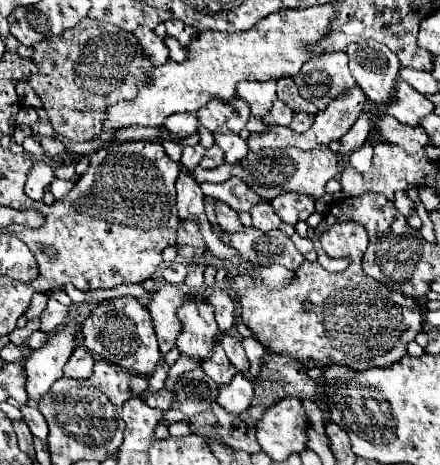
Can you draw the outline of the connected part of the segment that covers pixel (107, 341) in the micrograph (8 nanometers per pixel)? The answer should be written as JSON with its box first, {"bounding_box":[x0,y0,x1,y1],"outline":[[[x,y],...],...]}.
{"bounding_box":[81,296,161,376],"outline":[[[123,296],[123,298],[111,298],[97,306],[87,320],[81,326],[83,334],[83,344],[99,358],[117,364],[131,374],[139,376],[149,376],[155,366],[161,360],[157,338],[153,334],[153,322],[149,318],[149,312],[145,310],[143,304],[139,304],[137,298],[133,296]]]}

